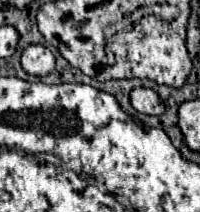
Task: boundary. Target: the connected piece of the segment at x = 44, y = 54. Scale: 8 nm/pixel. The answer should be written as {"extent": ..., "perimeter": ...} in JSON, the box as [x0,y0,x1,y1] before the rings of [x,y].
{"extent":[22,44,54,76],"perimeter":[[[30,44],[22,52],[22,68],[34,76],[46,76],[54,70],[54,54],[42,44]]]}

